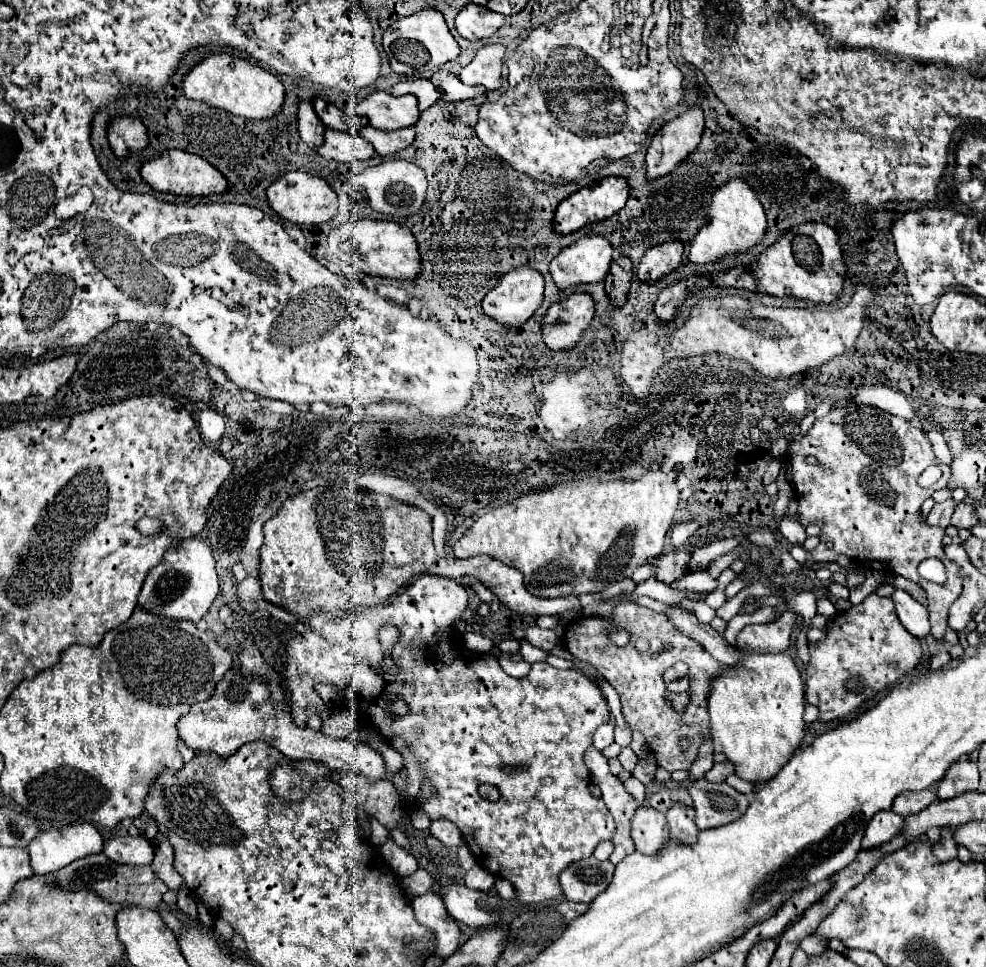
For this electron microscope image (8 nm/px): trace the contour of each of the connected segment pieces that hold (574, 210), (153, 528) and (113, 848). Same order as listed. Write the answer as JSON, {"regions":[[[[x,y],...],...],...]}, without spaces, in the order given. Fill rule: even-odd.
{"regions":[[[[604,177],[590,183],[558,205],[556,229],[560,229],[560,233],[572,233],[586,223],[602,221],[622,209],[628,193],[626,177]]],[[[140,519],[138,523],[136,523],[136,529],[140,531],[140,533],[146,533],[146,535],[152,535],[152,533],[156,533],[156,531],[160,531],[160,521],[156,521],[156,519]]],[[[116,837],[104,843],[102,853],[118,863],[130,867],[144,867],[150,865],[154,859],[154,847],[144,837]]]]}

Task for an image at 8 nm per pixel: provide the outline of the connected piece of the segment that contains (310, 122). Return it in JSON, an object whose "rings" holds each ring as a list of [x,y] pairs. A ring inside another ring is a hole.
{"rings":[[[300,101],[298,103],[298,133],[300,137],[316,147],[320,145],[320,141],[324,139],[324,123],[316,117],[316,111],[312,109],[312,103],[310,101]]]}

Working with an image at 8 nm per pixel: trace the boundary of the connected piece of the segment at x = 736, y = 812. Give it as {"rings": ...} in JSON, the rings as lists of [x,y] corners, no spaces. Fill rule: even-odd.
{"rings":[[[698,779],[692,781],[686,791],[694,801],[698,829],[714,829],[732,823],[748,809],[748,799],[728,783]]]}

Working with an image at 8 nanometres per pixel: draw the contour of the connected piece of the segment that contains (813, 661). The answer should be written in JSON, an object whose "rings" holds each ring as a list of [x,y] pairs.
{"rings":[[[872,593],[860,605],[838,611],[830,623],[822,641],[808,643],[810,663],[806,667],[804,695],[810,705],[818,707],[820,721],[844,719],[878,691],[912,671],[922,657],[918,639],[902,627],[890,597]]]}

